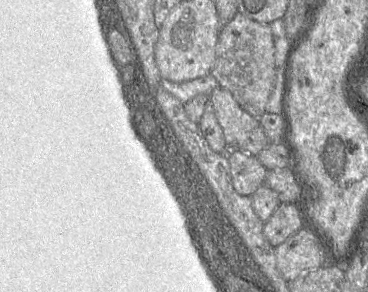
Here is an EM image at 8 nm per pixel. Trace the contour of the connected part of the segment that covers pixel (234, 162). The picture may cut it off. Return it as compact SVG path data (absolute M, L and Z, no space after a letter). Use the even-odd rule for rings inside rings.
M230 149L228 150L228 160L236 192L251 196L264 184L268 170L256 156L247 154L240 149Z

